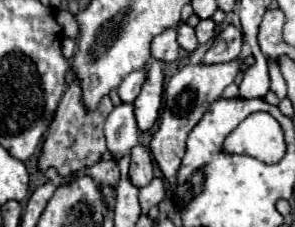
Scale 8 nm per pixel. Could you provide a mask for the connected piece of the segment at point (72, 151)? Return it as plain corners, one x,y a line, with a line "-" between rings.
73,79
67,87
67,91
63,93
63,99
55,111
55,117
49,125
49,133
47,139
43,143
43,151
37,159
37,169
41,173
45,173
49,167
55,167
57,173
67,179
77,175
77,171
95,165
101,155
107,151
105,147
105,135
103,135
103,123
109,115
109,111
113,111
113,103
109,97
103,97
97,105
97,109
87,109
83,105
83,101
77,97
79,91
79,79

